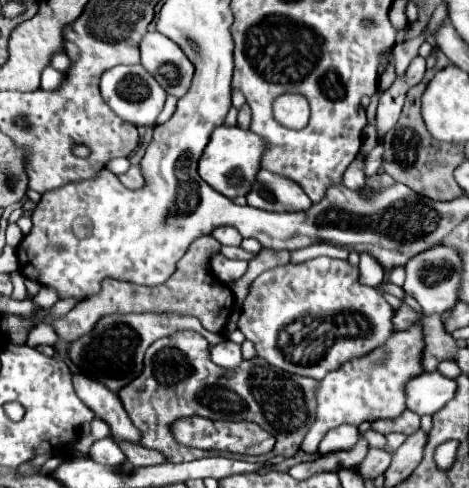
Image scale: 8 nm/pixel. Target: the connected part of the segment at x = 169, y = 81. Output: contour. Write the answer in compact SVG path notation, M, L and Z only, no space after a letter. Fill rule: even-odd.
M147 32L139 44L141 66L163 86L165 92L181 98L191 84L193 64L183 50L159 32Z

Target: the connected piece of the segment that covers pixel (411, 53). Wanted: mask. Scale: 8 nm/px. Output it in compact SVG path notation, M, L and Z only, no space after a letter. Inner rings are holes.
M416 37L403 43L397 43L393 48L395 58L396 78L405 73L409 64L418 55L418 50L424 42L424 37Z

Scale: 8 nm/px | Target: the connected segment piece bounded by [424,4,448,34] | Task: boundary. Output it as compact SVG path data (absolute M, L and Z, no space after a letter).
M440 4L434 11L424 33L434 34L438 26L447 17L447 4Z

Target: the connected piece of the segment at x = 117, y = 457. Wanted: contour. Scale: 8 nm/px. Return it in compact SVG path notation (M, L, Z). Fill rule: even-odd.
M103 438L93 442L93 446L89 448L89 456L105 466L115 466L115 464L123 464L127 458L125 454L119 450L119 446L111 440L111 438Z

